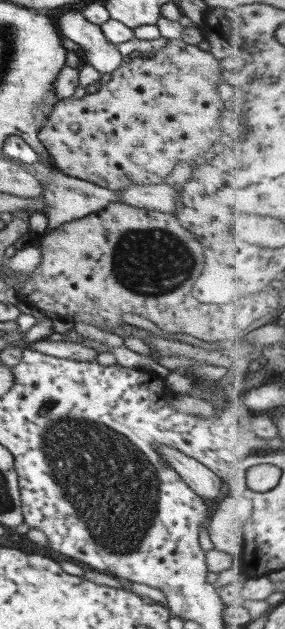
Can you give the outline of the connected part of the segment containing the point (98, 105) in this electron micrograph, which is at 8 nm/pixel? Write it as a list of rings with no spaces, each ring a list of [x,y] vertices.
[[[169,39],[164,49],[156,52],[154,58],[143,57],[142,55],[132,58],[130,61],[122,62],[110,75],[108,81],[101,84],[101,87],[91,90],[91,94],[86,94],[82,99],[76,99],[74,96],[61,99],[55,103],[51,110],[49,118],[43,123],[39,131],[39,140],[44,144],[44,148],[50,154],[51,165],[70,177],[95,183],[100,187],[121,191],[129,187],[130,183],[138,185],[156,185],[165,181],[166,177],[172,173],[174,166],[180,162],[190,164],[202,160],[206,151],[218,152],[224,150],[226,145],[232,145],[235,140],[240,143],[244,140],[244,133],[238,133],[240,125],[236,123],[240,119],[240,113],[232,113],[229,94],[223,86],[223,73],[221,72],[220,62],[212,49],[204,46],[186,44],[181,39]]]

